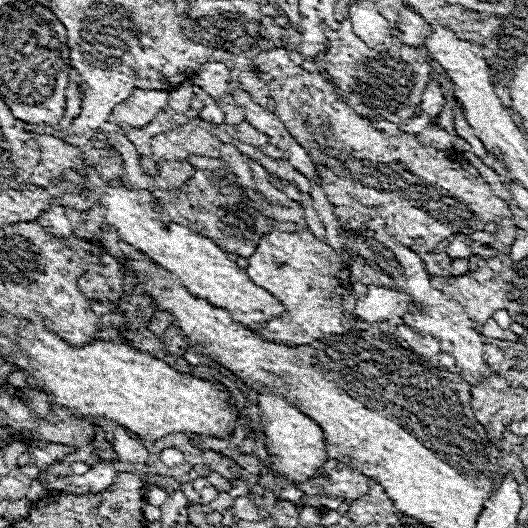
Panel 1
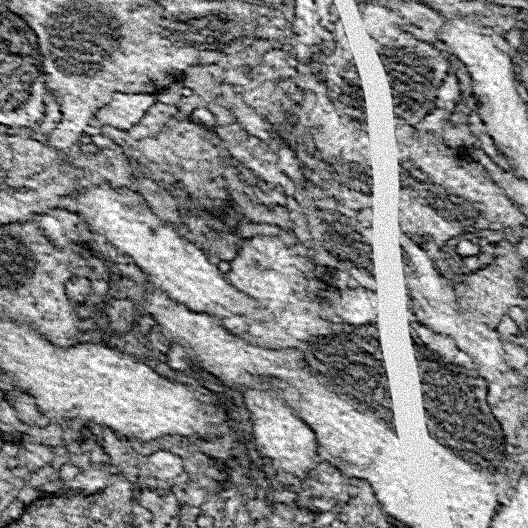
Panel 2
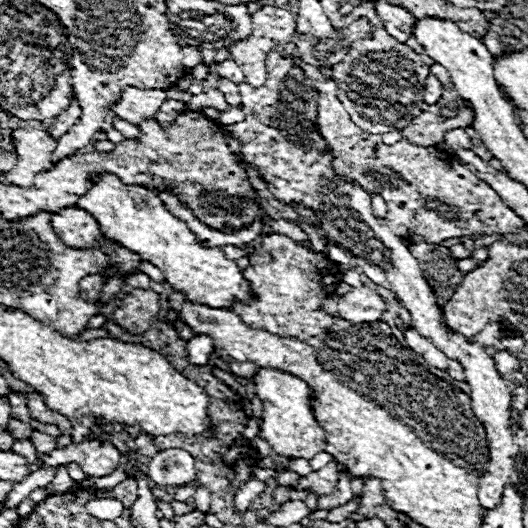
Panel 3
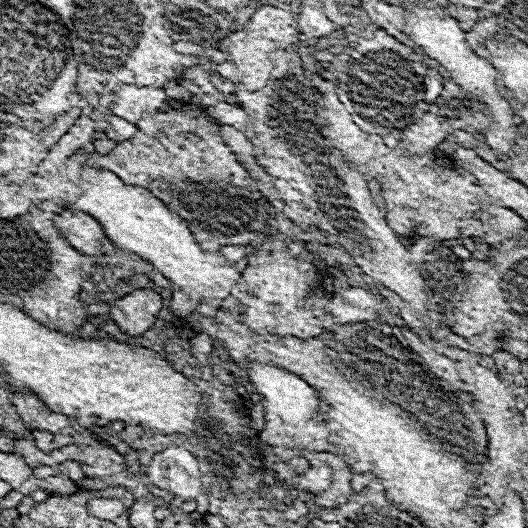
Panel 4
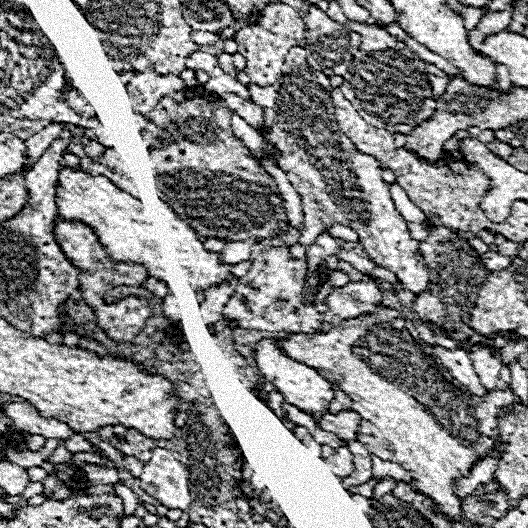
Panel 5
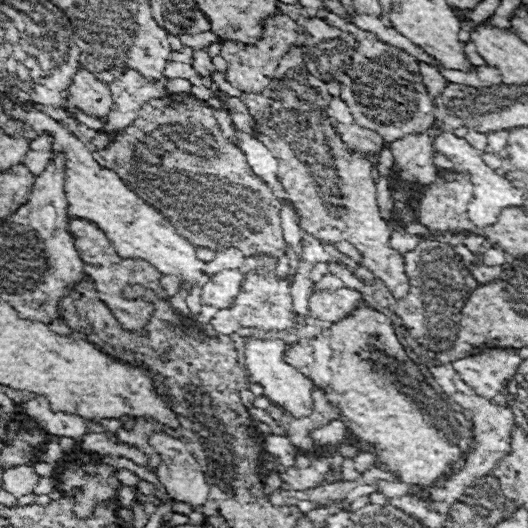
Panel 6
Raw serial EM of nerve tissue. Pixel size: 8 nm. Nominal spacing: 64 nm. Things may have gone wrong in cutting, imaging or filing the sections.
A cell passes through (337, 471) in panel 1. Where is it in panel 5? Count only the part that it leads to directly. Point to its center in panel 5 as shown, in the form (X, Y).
(341, 465)

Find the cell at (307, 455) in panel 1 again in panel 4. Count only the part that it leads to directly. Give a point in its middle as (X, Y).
(293, 421)

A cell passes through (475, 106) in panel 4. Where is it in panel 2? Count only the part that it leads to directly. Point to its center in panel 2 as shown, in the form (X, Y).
(437, 119)

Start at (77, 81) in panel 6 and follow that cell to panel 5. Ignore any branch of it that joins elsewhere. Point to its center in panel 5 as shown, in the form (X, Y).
(78, 102)

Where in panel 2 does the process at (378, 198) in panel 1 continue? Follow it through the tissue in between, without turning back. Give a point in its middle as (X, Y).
(438, 193)

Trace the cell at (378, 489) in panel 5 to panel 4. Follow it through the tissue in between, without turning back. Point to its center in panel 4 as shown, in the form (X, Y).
(354, 506)

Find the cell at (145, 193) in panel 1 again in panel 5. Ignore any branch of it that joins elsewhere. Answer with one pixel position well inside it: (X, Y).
(132, 230)

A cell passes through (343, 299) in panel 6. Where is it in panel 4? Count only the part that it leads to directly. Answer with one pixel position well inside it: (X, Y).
(355, 305)

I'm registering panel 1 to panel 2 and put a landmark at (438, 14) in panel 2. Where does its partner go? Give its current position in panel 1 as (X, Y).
(419, 19)

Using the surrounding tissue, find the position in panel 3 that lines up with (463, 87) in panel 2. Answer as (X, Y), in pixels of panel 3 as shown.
(445, 91)

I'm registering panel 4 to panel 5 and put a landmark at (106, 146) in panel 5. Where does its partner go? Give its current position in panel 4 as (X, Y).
(116, 140)

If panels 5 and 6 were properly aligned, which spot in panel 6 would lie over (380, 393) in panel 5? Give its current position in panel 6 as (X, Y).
(365, 402)

